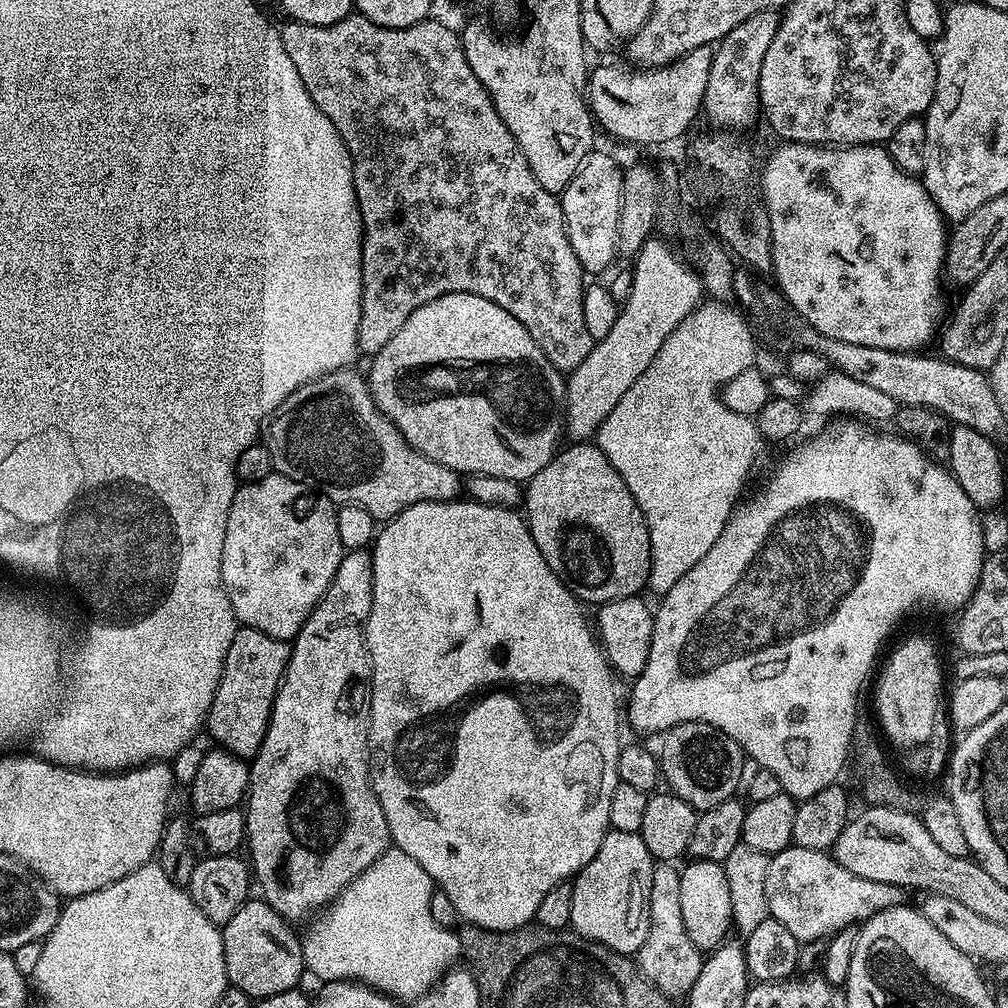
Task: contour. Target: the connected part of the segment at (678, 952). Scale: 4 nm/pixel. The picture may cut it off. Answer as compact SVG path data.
M656 862L652 866L652 889L648 903L648 933L638 953L640 972L656 988L673 998L687 997L704 965L701 949L686 932L682 922L682 898L680 891L680 868L672 862Z

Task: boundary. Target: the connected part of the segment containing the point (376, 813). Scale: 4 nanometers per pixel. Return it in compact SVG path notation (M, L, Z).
M359 548L353 552L345 551L342 562L330 582L324 597L316 604L316 608L306 618L302 630L295 640L291 641L292 653L288 659L288 668L284 671L284 679L280 689L276 691L274 706L270 714L270 722L266 730L266 738L258 750L258 754L250 760L250 779L246 797L246 815L248 818L248 835L246 850L252 854L250 868L254 880L260 883L262 899L280 916L289 922L300 920L303 916L311 917L319 913L325 906L340 895L342 889L354 882L373 862L387 852L392 835L386 826L386 814L382 814L382 806L372 789L372 775L368 769L368 719L372 709L372 663L368 657L368 647L364 641L364 623L368 620L372 605L372 554L368 548Z

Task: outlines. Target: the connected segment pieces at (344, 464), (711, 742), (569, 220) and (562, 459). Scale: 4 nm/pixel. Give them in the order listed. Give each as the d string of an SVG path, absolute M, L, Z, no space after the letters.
M340 368L336 372L327 372L294 390L276 407L268 417L262 432L262 442L270 450L273 469L279 475L289 476L300 484L321 488L327 499L341 504L357 504L366 510L378 522L387 522L402 510L418 502L442 502L455 500L462 492L462 476L452 468L442 466L426 458L382 414L368 390L368 381L363 375Z
M682 722L663 733L661 740L664 741L661 742L660 748L658 747L658 759L663 779L666 781L667 787L686 802L690 802L690 806L695 808L697 813L710 810L737 795L736 787L739 784L741 787L746 776L746 771L744 772L746 757L743 750L726 734L722 734L714 726L702 722Z
M593 150L588 153L580 169L570 178L564 191L559 193L558 199L562 206L562 214L566 222L566 230L570 238L570 246L574 246L574 254L578 254L578 262L584 267L585 273L604 272L612 264L612 259L617 259L618 253L618 206L622 198L622 178L624 168L608 152Z
M572 442L569 445L568 449L557 451L554 459L542 466L523 489L522 512L534 542L538 550L542 550L542 558L546 558L546 566L550 566L573 596L585 605L599 606L643 593L650 574L652 551L648 523L644 521L642 510L638 502L634 502L634 494L630 494L626 482L622 482L622 474L614 470L595 443Z

